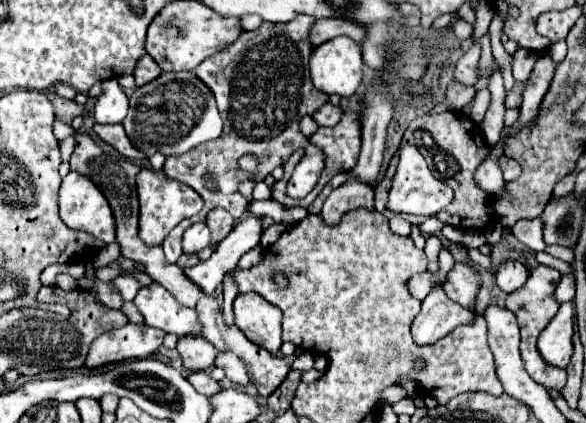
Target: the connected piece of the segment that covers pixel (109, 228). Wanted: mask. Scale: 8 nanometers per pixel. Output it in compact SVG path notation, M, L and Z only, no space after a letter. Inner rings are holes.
M72 170L62 180L62 186L60 186L60 218L68 228L88 232L106 244L112 244L116 240L116 226L114 226L114 216L108 200L86 176Z

